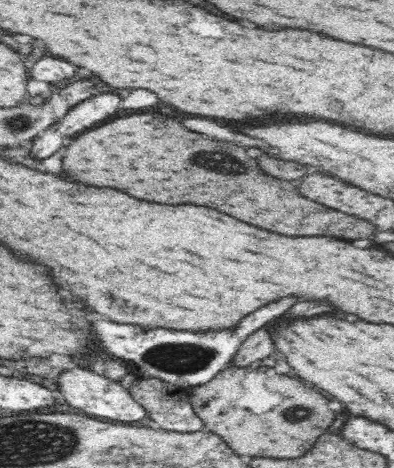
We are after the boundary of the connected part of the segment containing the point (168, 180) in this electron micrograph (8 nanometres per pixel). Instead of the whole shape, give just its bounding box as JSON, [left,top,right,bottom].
[63,113,373,239]

